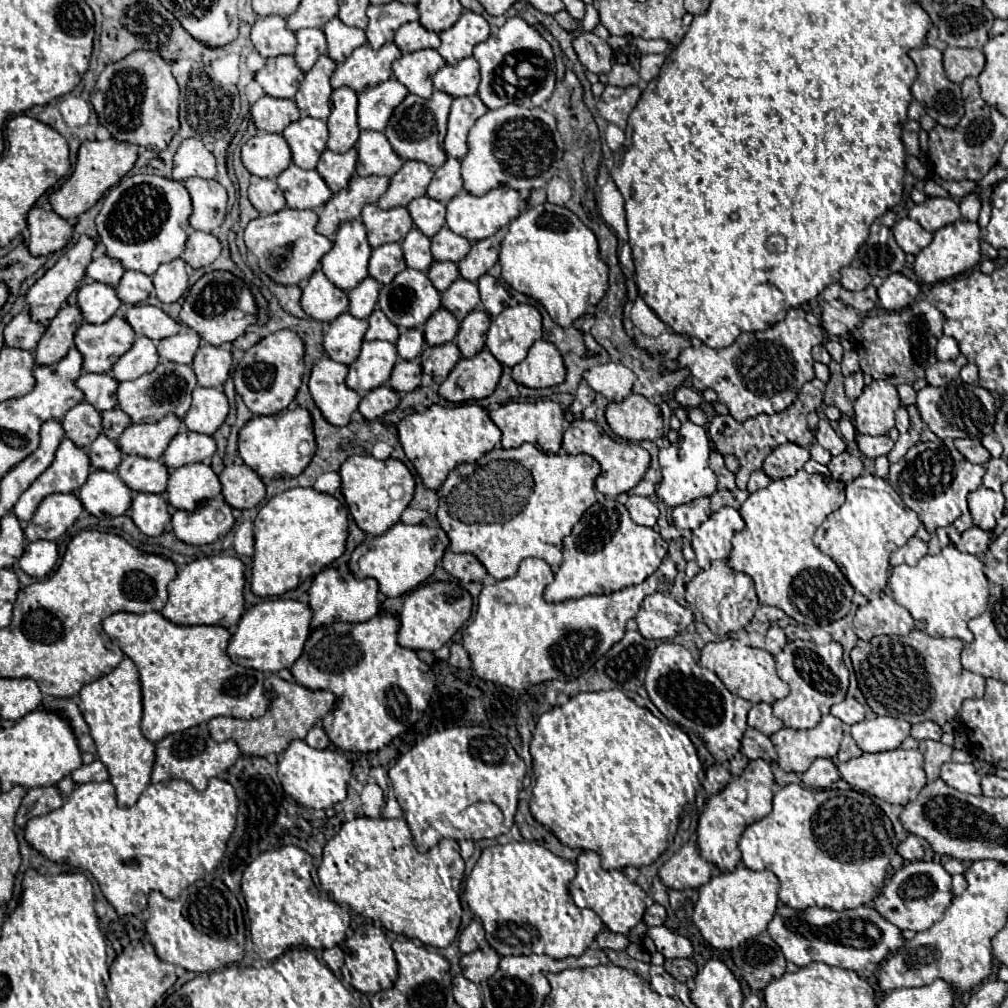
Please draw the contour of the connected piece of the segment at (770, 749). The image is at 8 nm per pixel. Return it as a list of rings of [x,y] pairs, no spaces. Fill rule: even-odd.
[[[747,727],[743,739],[741,739],[741,749],[749,759],[765,759],[765,761],[775,761],[777,753],[773,743],[769,741],[767,735],[759,733],[753,727]]]

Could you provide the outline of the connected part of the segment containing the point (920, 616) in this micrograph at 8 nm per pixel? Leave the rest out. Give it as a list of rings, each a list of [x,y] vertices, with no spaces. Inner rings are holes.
[[[943,547],[937,555],[925,555],[915,567],[897,565],[891,571],[889,587],[893,599],[903,605],[915,619],[915,629],[931,637],[957,637],[965,643],[973,641],[967,623],[987,609],[989,581],[983,573],[979,557],[961,553],[957,547]]]

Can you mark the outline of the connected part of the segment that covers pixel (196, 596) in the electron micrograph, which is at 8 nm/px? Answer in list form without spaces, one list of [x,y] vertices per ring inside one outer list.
[[[213,555],[191,561],[169,583],[169,599],[163,615],[177,625],[221,625],[233,631],[245,613],[245,565],[239,557]]]

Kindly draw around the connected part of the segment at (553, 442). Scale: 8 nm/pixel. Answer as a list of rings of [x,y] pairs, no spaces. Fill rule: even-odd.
[[[543,399],[543,401],[537,401],[537,403],[511,401],[511,403],[505,403],[499,409],[491,411],[489,415],[491,415],[491,419],[495,421],[495,425],[503,433],[501,445],[505,449],[519,447],[523,443],[533,443],[533,445],[537,445],[545,453],[559,453],[561,451],[563,431],[565,431],[563,429],[565,413],[563,413],[563,409],[561,409],[561,405],[557,401],[551,401],[551,399]]]

